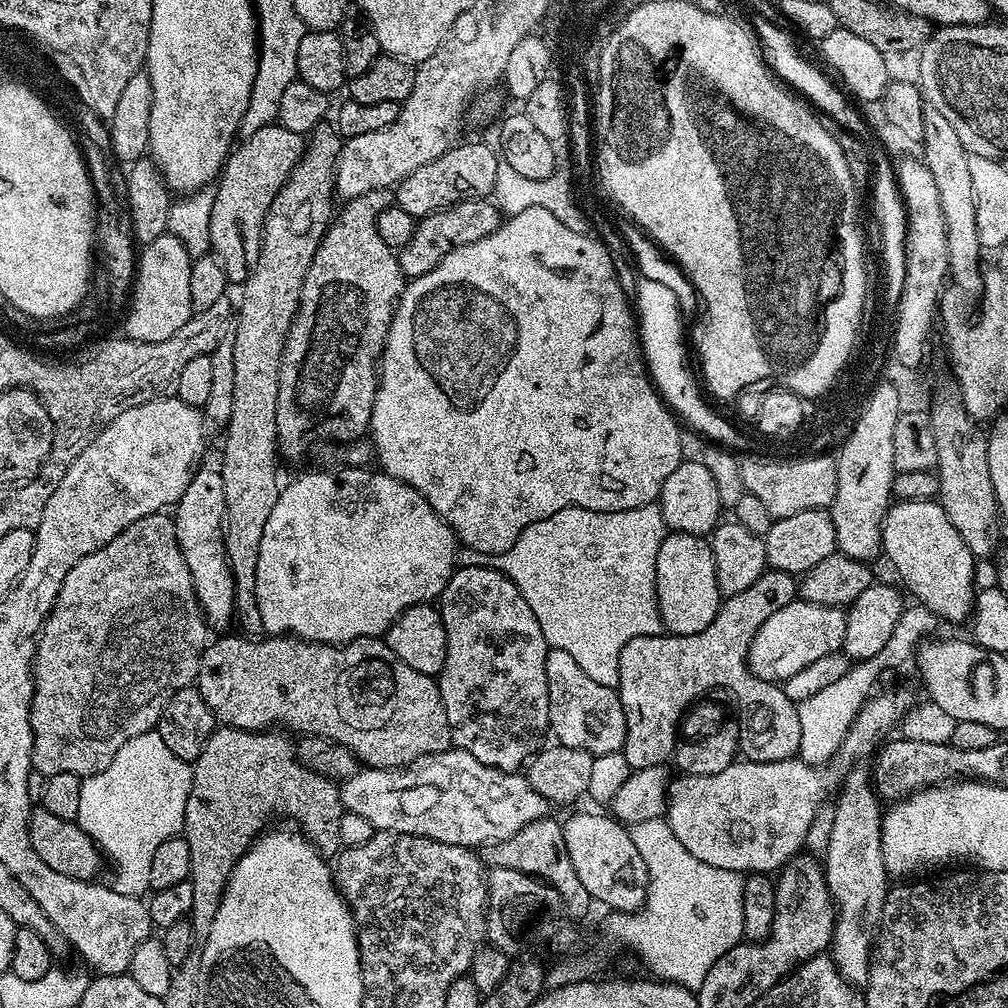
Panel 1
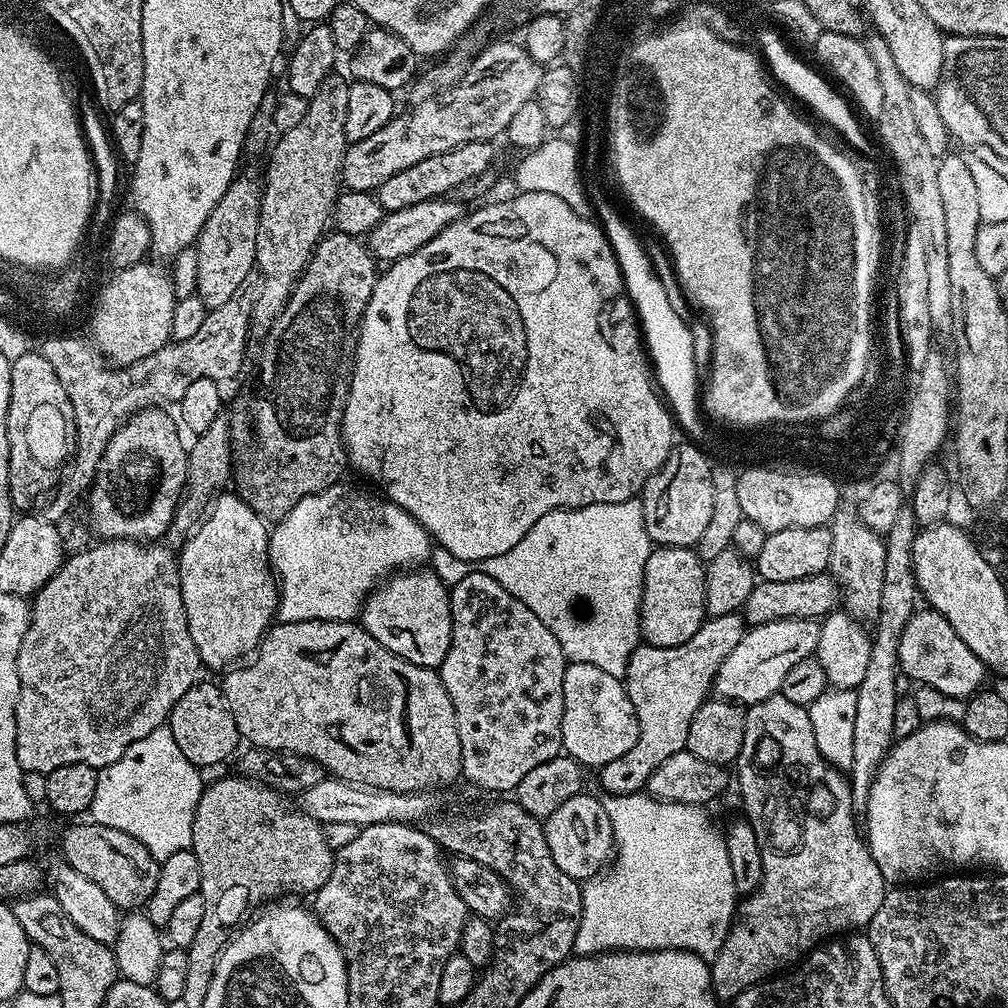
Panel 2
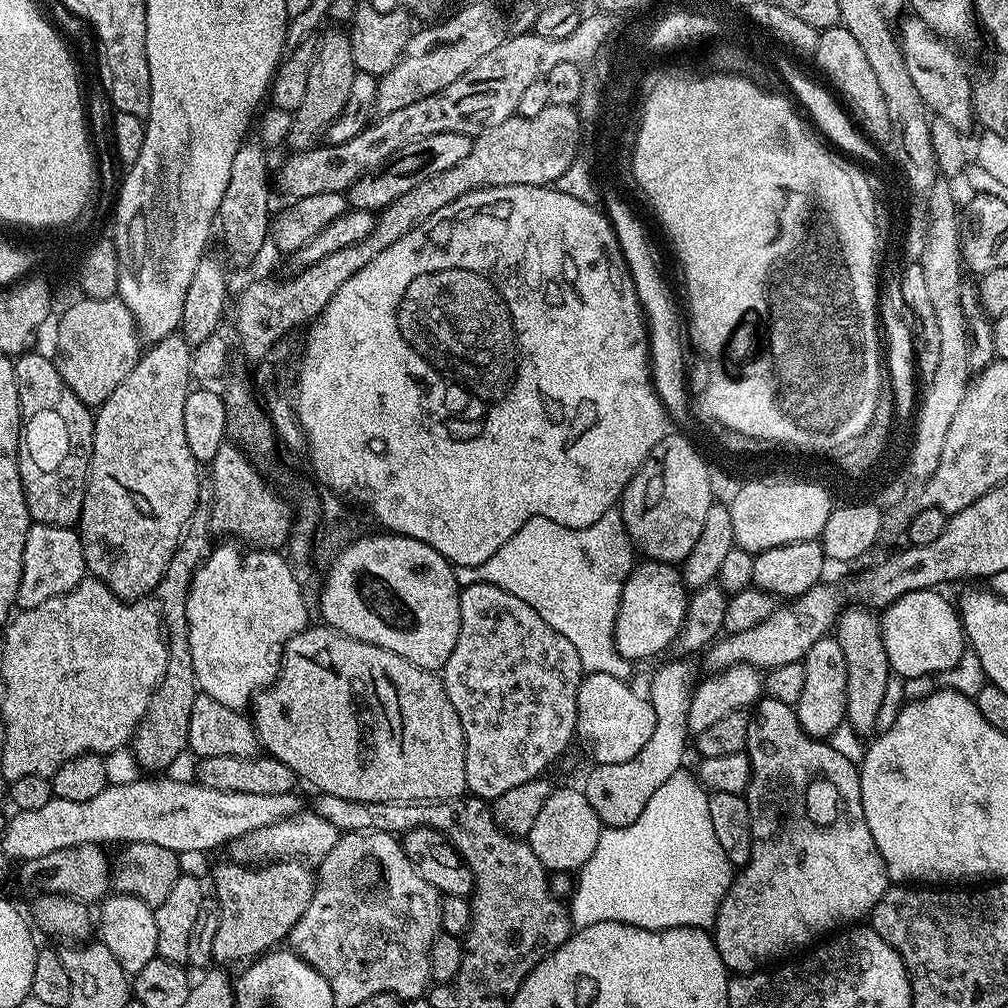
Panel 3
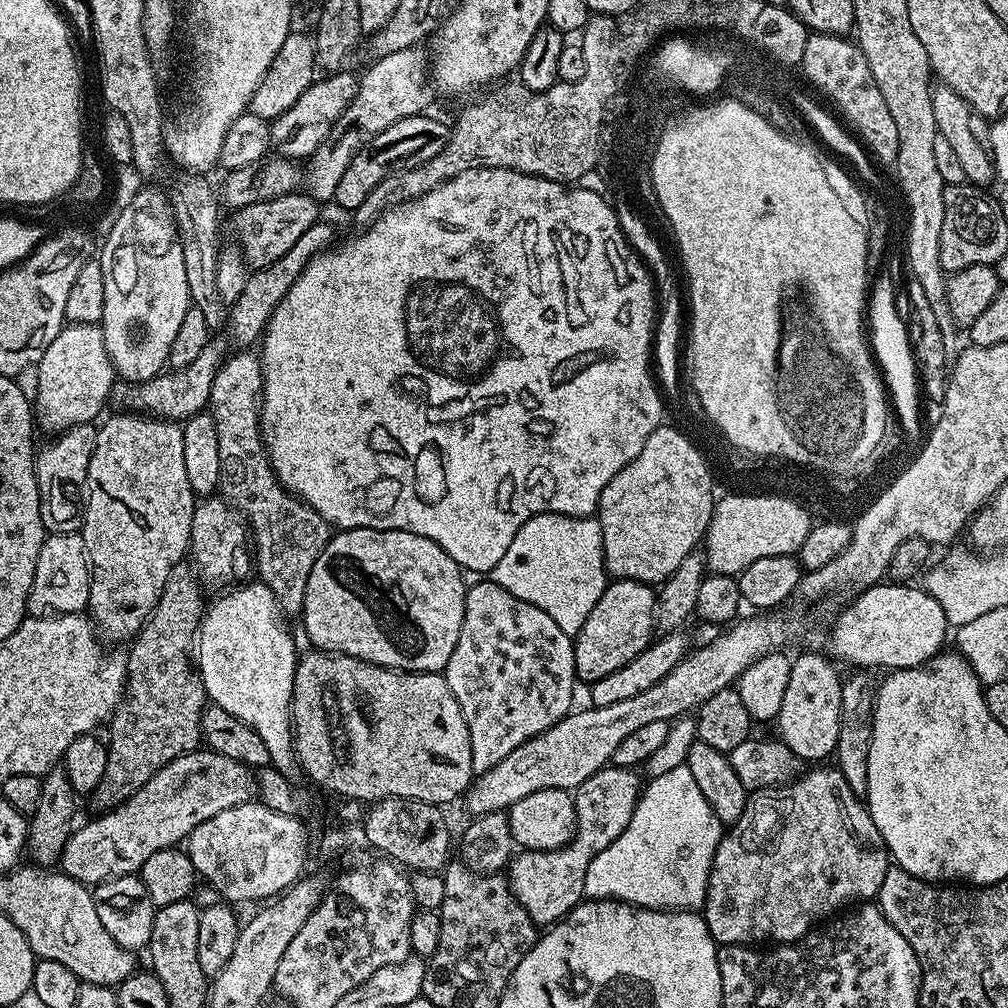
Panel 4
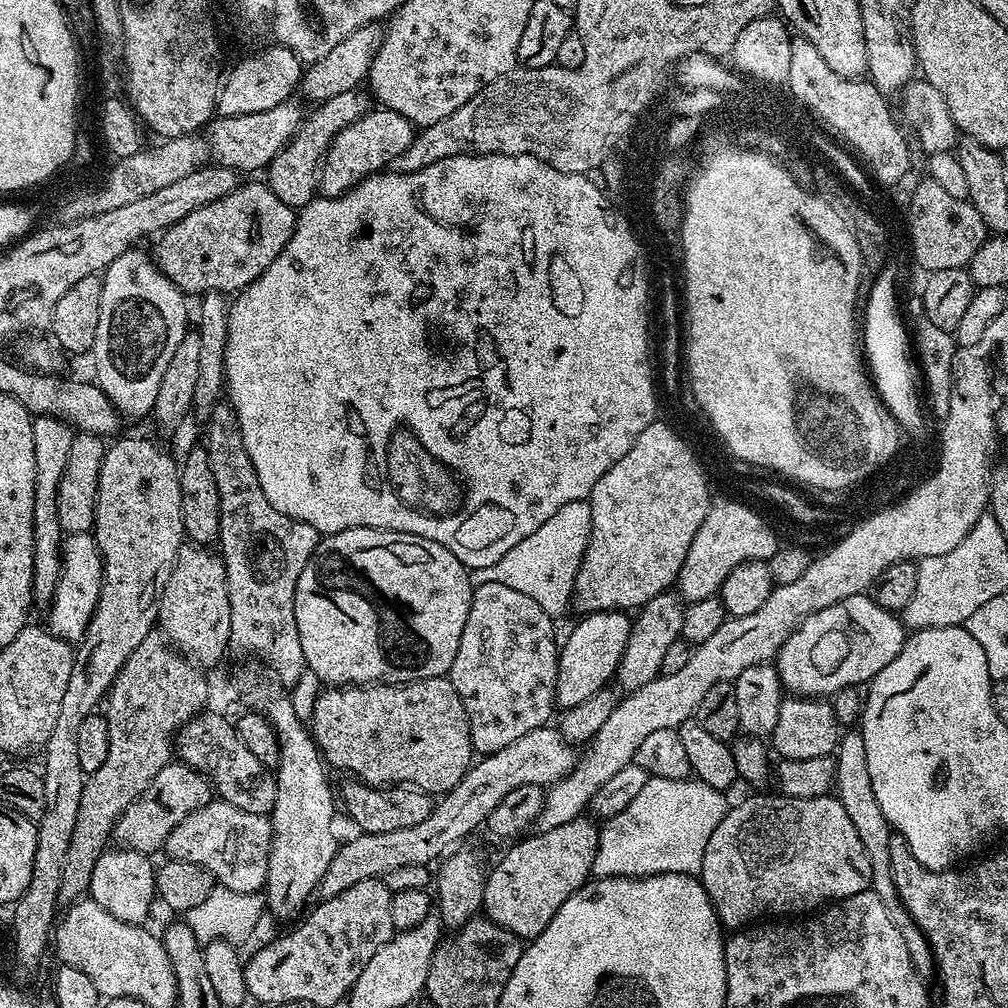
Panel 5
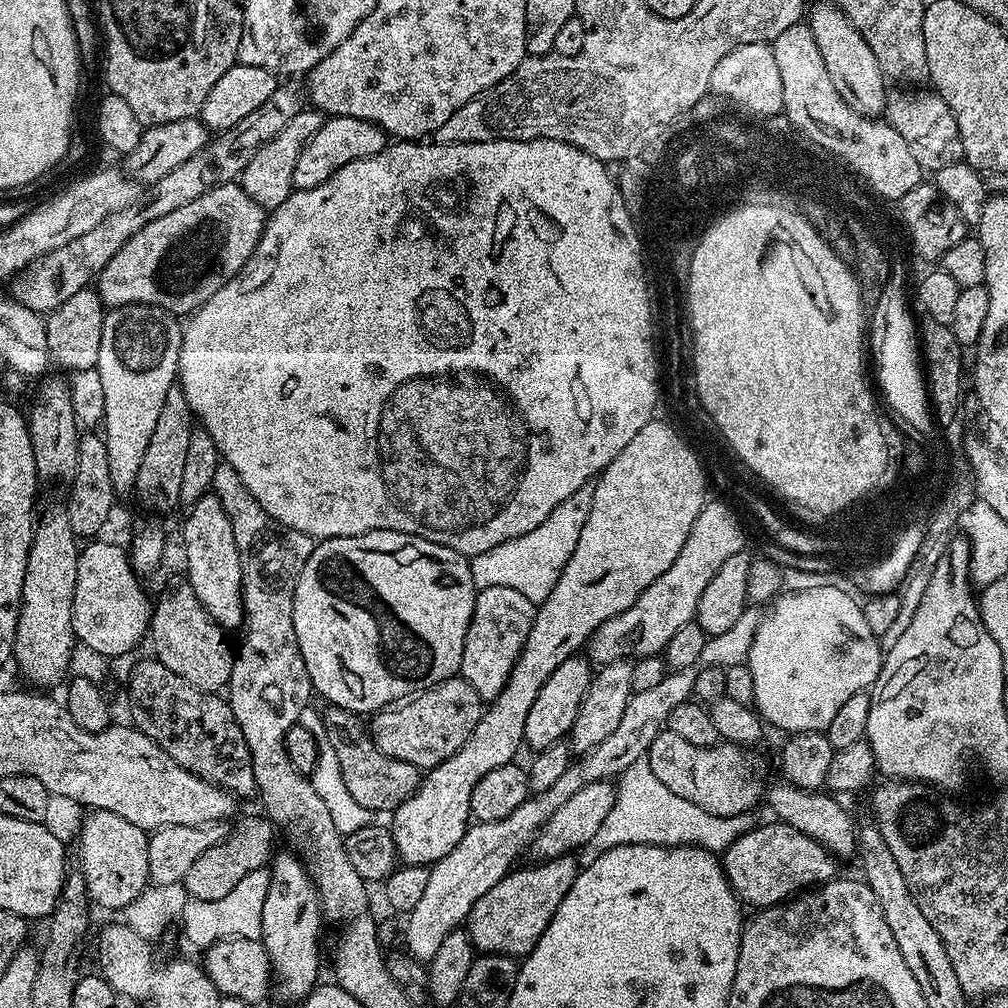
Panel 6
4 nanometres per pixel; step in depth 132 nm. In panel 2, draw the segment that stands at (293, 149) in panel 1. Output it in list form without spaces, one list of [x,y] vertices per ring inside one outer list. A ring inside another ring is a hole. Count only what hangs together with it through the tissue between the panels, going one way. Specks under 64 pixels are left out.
[[[237,175],[232,185],[218,198],[218,206],[210,210],[206,226],[202,226],[200,237],[196,239],[198,254],[198,286],[196,295],[206,302],[209,310],[223,306],[234,298],[247,284],[248,275],[253,275],[256,267],[256,235],[260,217],[260,193],[262,184],[252,176]]]

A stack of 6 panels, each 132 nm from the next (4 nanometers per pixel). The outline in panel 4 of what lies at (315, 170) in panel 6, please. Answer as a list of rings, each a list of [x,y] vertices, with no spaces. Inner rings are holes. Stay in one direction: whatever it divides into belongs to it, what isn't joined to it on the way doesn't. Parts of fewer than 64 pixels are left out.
[[[429,114],[402,118],[402,122],[394,122],[394,126],[386,126],[377,136],[373,136],[367,144],[361,148],[360,153],[352,159],[346,174],[342,174],[338,181],[338,190],[334,201],[335,207],[355,210],[362,206],[366,194],[382,182],[382,178],[394,175],[395,172],[410,170],[414,166],[422,166],[434,158],[434,154],[442,154],[448,144],[449,125],[435,120]]]

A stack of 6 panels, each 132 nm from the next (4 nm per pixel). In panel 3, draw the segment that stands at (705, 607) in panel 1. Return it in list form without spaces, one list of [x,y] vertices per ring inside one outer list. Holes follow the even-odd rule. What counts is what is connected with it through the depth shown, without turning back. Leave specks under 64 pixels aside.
[[[645,559],[640,563],[633,567],[622,586],[622,598],[614,622],[614,646],[622,658],[633,662],[648,660],[667,648],[669,651],[688,613],[689,593],[680,576],[680,568],[657,560]]]

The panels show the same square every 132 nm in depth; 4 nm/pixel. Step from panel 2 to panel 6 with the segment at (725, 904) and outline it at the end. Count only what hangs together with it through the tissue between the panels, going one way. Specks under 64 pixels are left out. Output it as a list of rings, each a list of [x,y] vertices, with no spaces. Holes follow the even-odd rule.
[[[647,759],[636,760],[625,772],[620,773],[616,784],[614,808],[610,810],[610,814],[606,814],[606,819],[602,821],[602,827],[596,831],[594,838],[590,838],[590,842],[584,844],[582,855],[585,861],[590,861],[606,854],[606,850],[623,844],[664,844],[667,848],[674,848],[678,844],[695,844],[707,852],[720,854],[739,836],[754,827],[752,818],[746,812],[737,816],[710,814],[702,810],[702,806],[694,806],[694,802],[686,802],[686,798],[678,798],[678,794],[673,794],[666,786],[662,786],[662,782],[654,778],[654,770],[650,770]]]

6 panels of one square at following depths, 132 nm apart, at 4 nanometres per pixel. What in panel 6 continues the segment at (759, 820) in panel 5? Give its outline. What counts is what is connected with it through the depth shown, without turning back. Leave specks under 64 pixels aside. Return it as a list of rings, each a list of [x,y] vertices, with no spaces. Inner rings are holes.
[[[783,822],[754,826],[739,836],[722,853],[724,873],[741,905],[753,904],[753,909],[772,908],[785,900],[837,879],[837,857],[828,852],[814,838],[794,830]]]

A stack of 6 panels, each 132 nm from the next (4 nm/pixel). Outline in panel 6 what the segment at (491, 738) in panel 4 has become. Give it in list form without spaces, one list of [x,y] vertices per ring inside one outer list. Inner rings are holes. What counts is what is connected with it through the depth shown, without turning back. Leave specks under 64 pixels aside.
[[[490,586],[477,591],[474,614],[462,646],[459,675],[474,686],[481,701],[491,702],[502,686],[506,686],[510,670],[514,670],[514,662],[518,662],[522,646],[530,634],[530,626],[534,626],[536,610],[537,605],[532,604],[530,598],[518,594],[518,590],[510,590],[510,586]]]

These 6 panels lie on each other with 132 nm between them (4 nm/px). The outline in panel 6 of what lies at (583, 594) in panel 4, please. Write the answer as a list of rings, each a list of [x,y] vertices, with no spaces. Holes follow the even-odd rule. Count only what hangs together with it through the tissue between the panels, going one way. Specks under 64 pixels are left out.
[[[589,483],[582,486],[582,490],[574,490],[574,494],[570,494],[562,506],[554,506],[550,518],[546,518],[542,526],[534,526],[530,534],[510,538],[488,552],[471,557],[470,574],[474,578],[474,586],[477,590],[490,586],[510,586],[510,590],[518,590],[518,594],[530,598],[530,602],[537,606],[550,598],[554,582],[558,582],[566,562],[570,562],[570,554],[574,554],[578,546],[582,526],[586,526],[586,518],[590,518],[593,502],[594,487]]]

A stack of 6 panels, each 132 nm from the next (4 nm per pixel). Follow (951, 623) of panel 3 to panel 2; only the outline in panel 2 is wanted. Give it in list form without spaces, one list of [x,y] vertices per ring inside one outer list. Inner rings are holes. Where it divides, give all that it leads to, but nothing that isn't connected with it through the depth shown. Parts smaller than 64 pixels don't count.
[[[924,606],[912,613],[912,617],[906,622],[906,628],[902,630],[902,642],[898,642],[898,658],[900,659],[899,671],[904,672],[910,679],[916,680],[920,684],[928,684],[934,690],[938,690],[947,696],[955,696],[957,698],[967,698],[976,695],[981,691],[980,684],[986,677],[986,669],[984,663],[978,658],[978,654],[974,654],[974,650],[970,650],[970,646],[966,646],[966,642],[962,642],[962,638],[958,638],[958,634],[954,634],[954,626],[950,626],[950,622],[946,622],[946,618],[942,618],[942,614],[932,611],[931,608]]]

